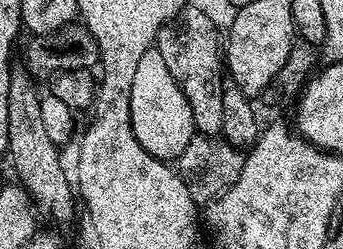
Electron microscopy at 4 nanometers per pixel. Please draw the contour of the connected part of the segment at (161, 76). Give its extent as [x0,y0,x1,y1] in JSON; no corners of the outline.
[131,48,197,160]

